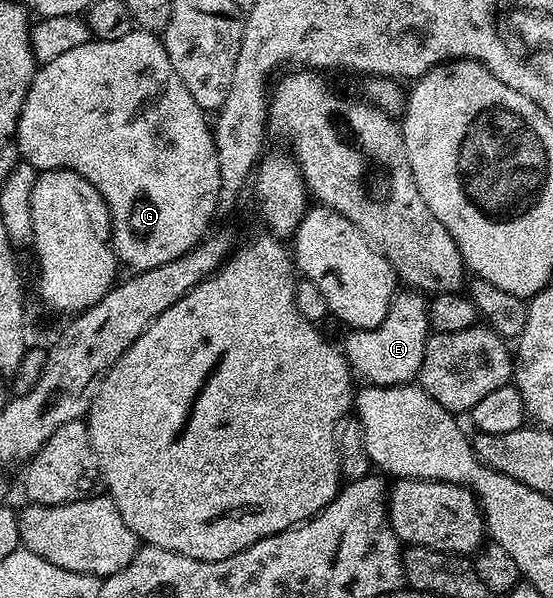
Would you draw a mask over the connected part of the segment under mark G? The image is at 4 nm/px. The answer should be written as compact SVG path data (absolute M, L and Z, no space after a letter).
M134 28L120 40L79 44L38 69L19 116L17 153L38 172L73 170L86 178L109 209L111 241L118 259L140 272L181 258L210 233L221 181L217 145L210 119L205 118L206 111L195 104L171 68L164 41L148 30Z

